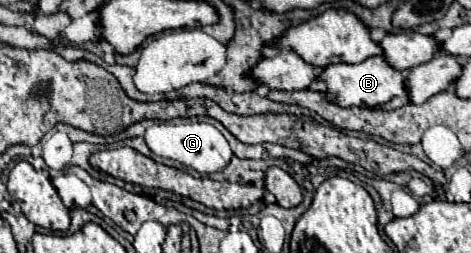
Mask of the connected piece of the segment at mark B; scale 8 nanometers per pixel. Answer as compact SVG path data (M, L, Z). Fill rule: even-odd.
M370 57L356 65L328 65L318 73L318 81L326 83L324 97L326 101L342 107L358 105L358 107L378 107L380 109L398 109L408 103L404 91L404 75L392 69L384 57Z

